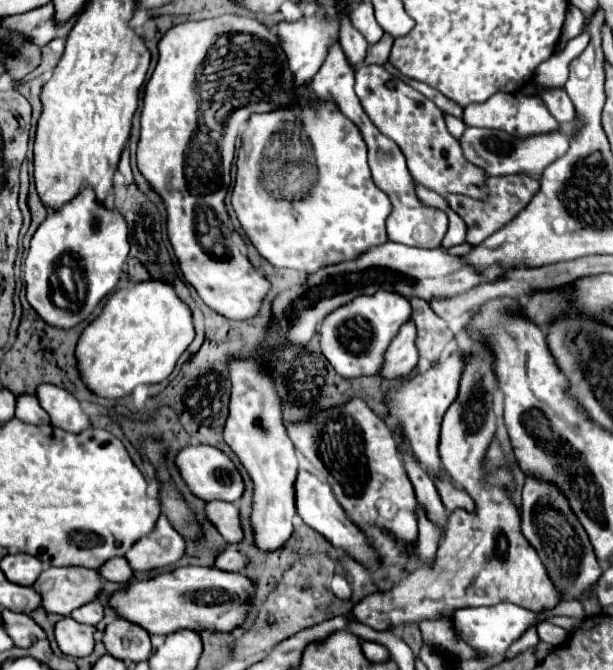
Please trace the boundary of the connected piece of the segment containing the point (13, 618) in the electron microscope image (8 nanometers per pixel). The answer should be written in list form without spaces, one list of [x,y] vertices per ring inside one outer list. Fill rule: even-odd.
[[[3,609],[3,621],[5,621],[7,635],[15,641],[17,647],[31,647],[35,641],[47,637],[45,631],[43,631],[43,627],[39,627],[25,613],[15,613],[15,611]]]

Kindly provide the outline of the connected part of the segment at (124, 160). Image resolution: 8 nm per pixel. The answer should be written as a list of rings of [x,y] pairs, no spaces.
[[[128,146],[121,155],[118,171],[122,174],[125,185],[129,185],[133,182],[133,174],[130,167],[130,150]]]

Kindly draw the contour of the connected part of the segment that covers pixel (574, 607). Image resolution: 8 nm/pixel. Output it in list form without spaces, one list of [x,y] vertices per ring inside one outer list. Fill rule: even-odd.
[[[563,601],[555,609],[539,614],[539,619],[544,620],[550,616],[583,617],[583,607],[579,601]]]

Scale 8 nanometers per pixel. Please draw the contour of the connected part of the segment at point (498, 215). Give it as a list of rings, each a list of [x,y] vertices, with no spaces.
[[[525,173],[489,177],[487,185],[489,185],[489,197],[485,201],[475,201],[465,195],[447,195],[451,209],[457,211],[463,217],[463,221],[467,223],[467,243],[471,243],[471,245],[483,243],[489,235],[499,231],[501,227],[505,227],[511,219],[515,219],[515,215],[519,215],[519,211],[523,211],[523,207],[527,207],[527,203],[539,191],[539,181]]]

